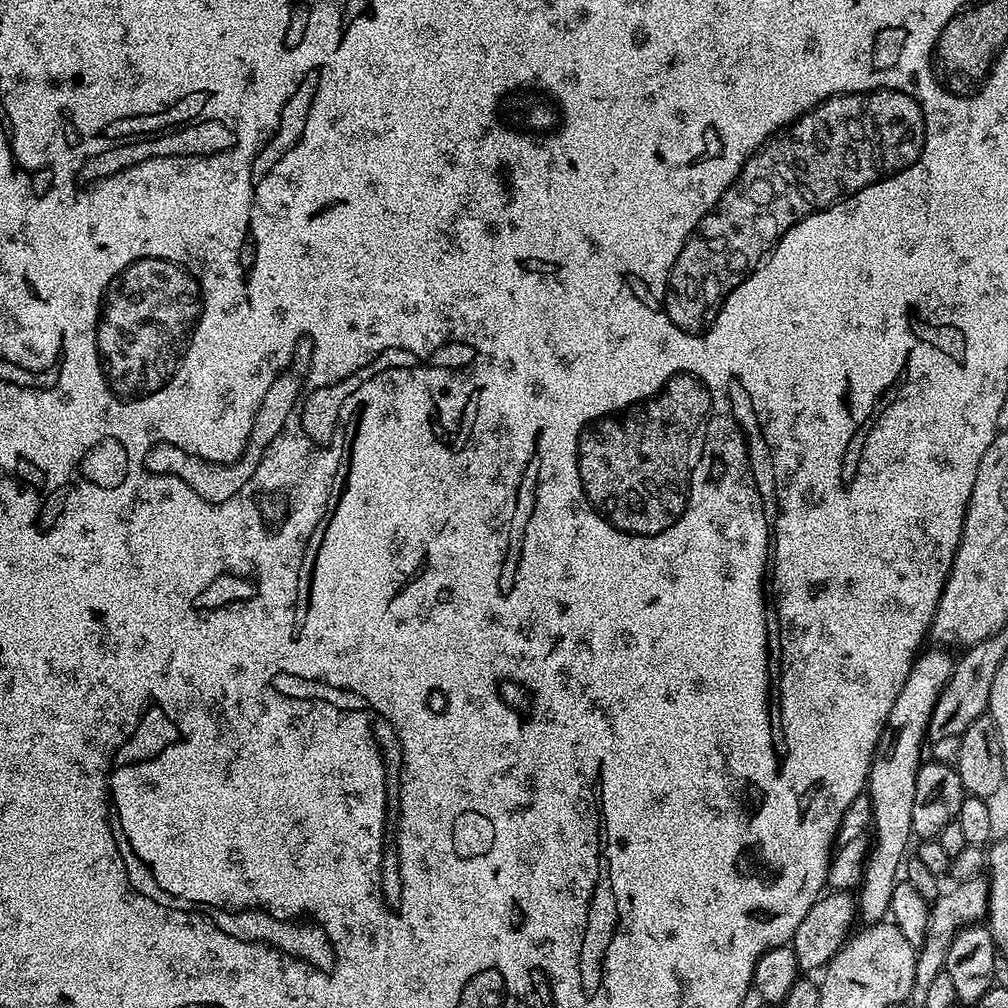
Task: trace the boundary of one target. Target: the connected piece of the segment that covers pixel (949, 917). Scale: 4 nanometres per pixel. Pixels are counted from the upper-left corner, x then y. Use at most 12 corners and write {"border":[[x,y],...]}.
{"border":[[984,876],[936,897],[915,953],[911,1003],[923,1006],[950,942],[987,917]]}

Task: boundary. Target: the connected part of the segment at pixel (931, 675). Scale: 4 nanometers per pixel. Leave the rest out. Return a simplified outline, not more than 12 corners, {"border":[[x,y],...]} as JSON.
{"border":[[940,646],[917,655],[870,762],[868,861],[858,916],[889,915],[926,752],[952,673]]}

